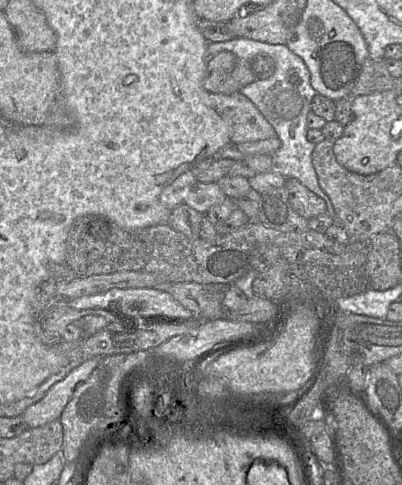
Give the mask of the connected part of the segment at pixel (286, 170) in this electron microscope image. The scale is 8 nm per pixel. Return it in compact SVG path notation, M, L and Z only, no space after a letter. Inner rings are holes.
M235 37L223 42L208 42L208 59L222 51L232 52L237 63L234 79L243 86L240 93L249 98L268 122L273 126L281 145L272 155L273 169L285 178L296 178L309 190L321 197L327 207L327 214L333 220L337 218L334 207L327 194L319 186L317 174L312 164L312 152L316 144L307 140L307 116L311 110L313 97L318 94L311 86L310 72L301 57L293 53L286 45L270 44L243 37ZM259 54L268 54L276 62L274 75L266 80L256 80L250 60Z

